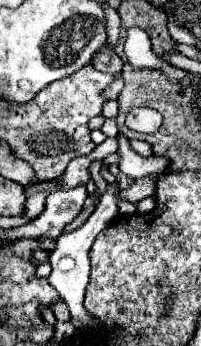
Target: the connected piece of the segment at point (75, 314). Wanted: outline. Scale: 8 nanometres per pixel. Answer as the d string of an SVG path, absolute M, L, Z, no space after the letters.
M109 185L107 193L101 197L97 209L93 211L93 215L87 219L85 225L81 225L75 231L63 233L61 237L57 237L55 241L55 249L49 255L51 261L51 275L49 275L49 283L55 287L55 291L59 293L59 297L67 303L69 311L71 311L71 323L77 329L93 329L99 325L99 319L89 315L85 305L83 305L83 295L85 295L85 287L89 283L89 249L95 241L95 237L115 219L117 213L117 205L115 205L115 185Z

